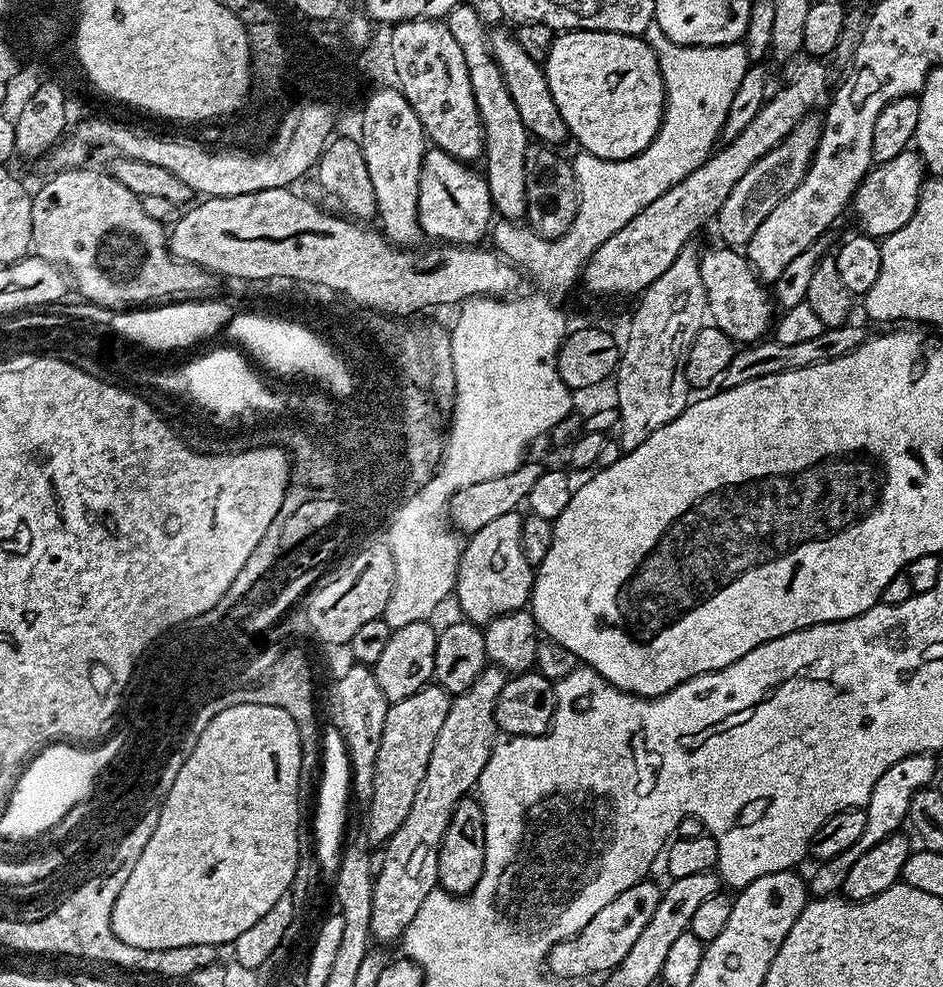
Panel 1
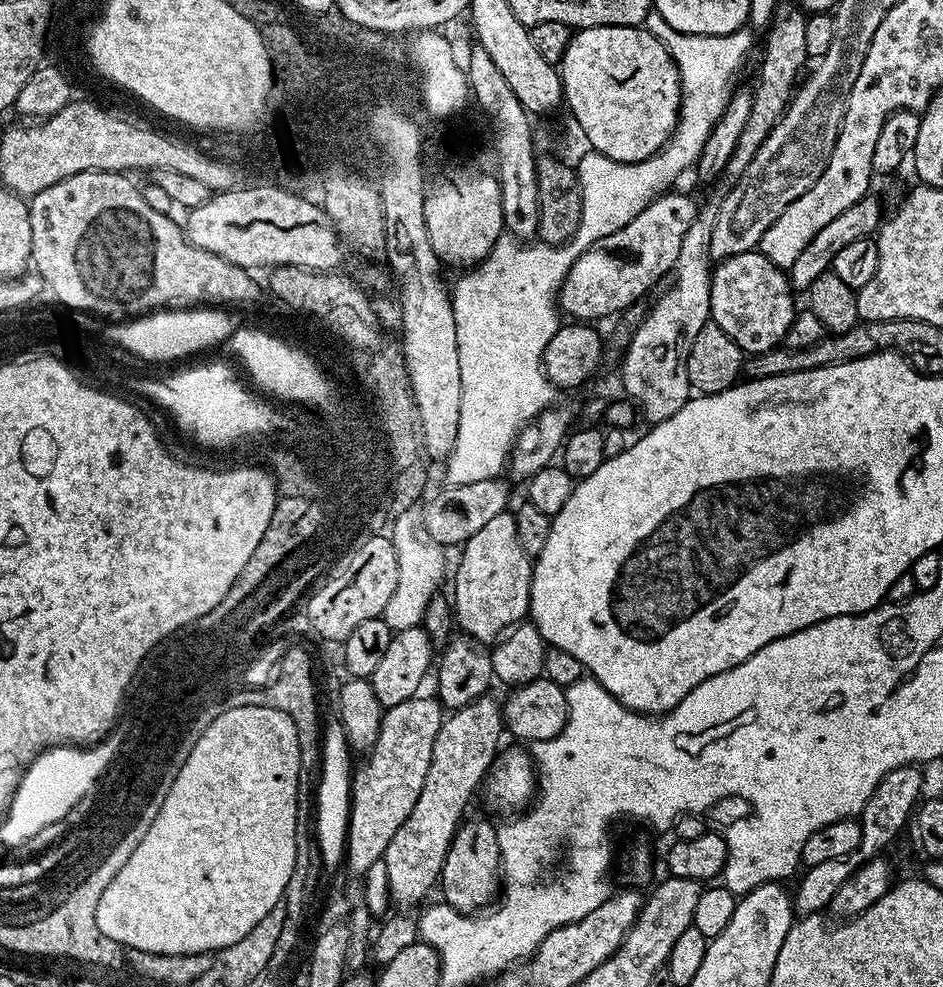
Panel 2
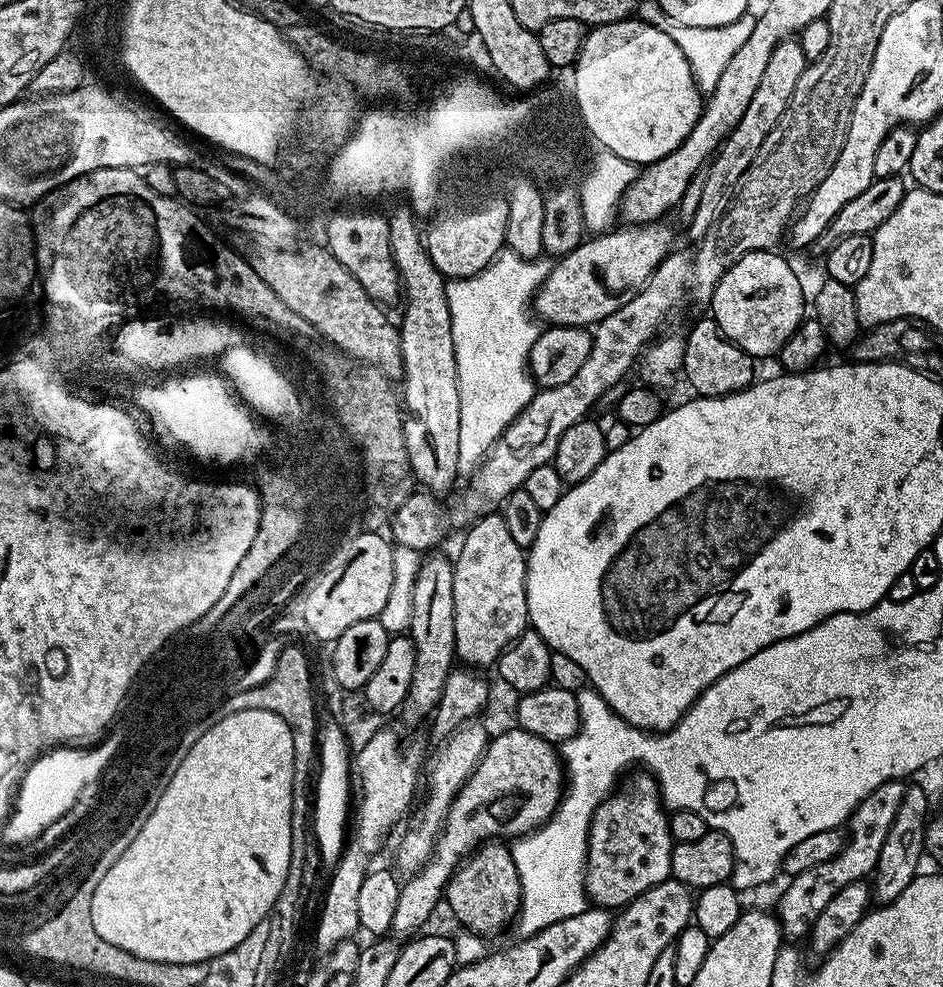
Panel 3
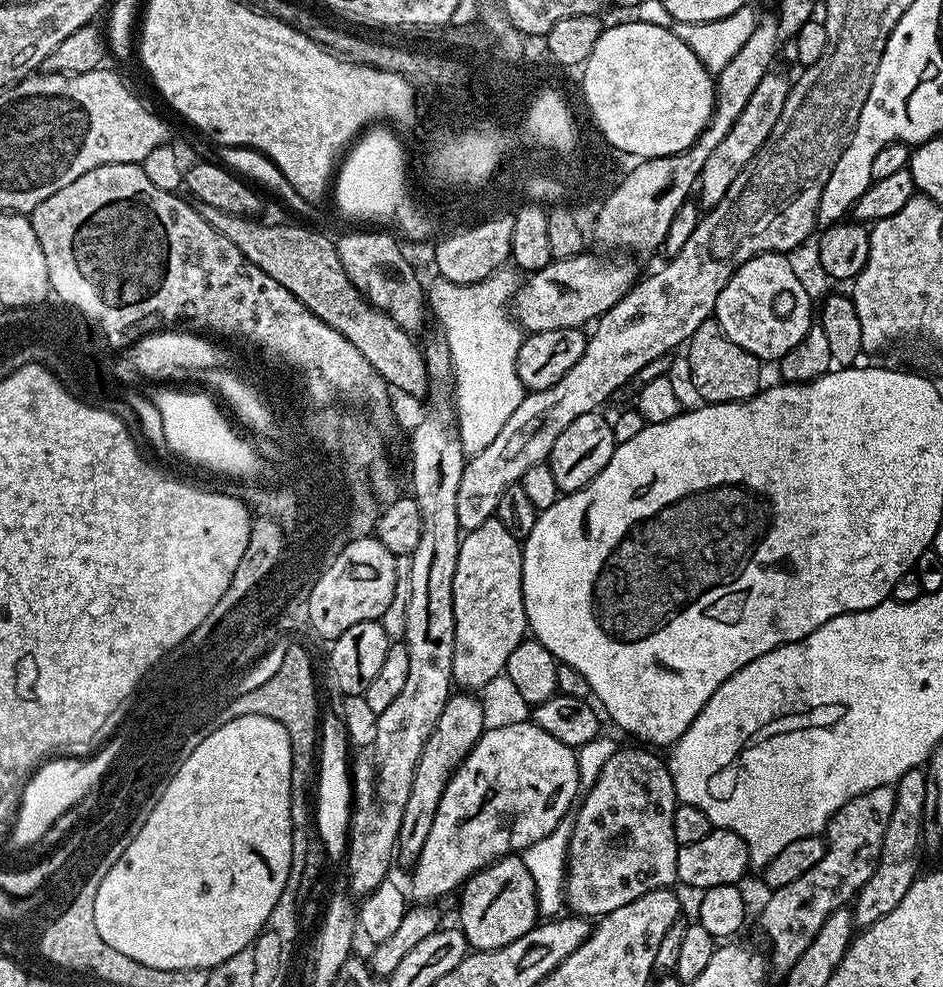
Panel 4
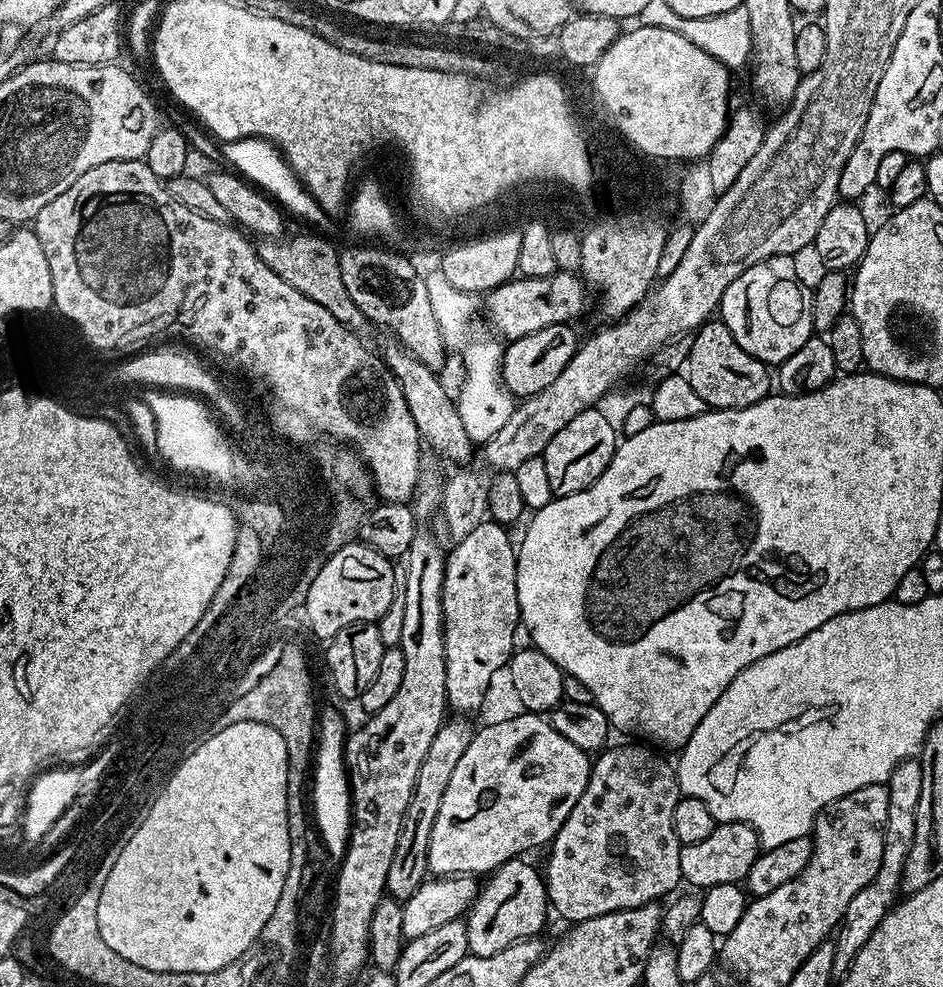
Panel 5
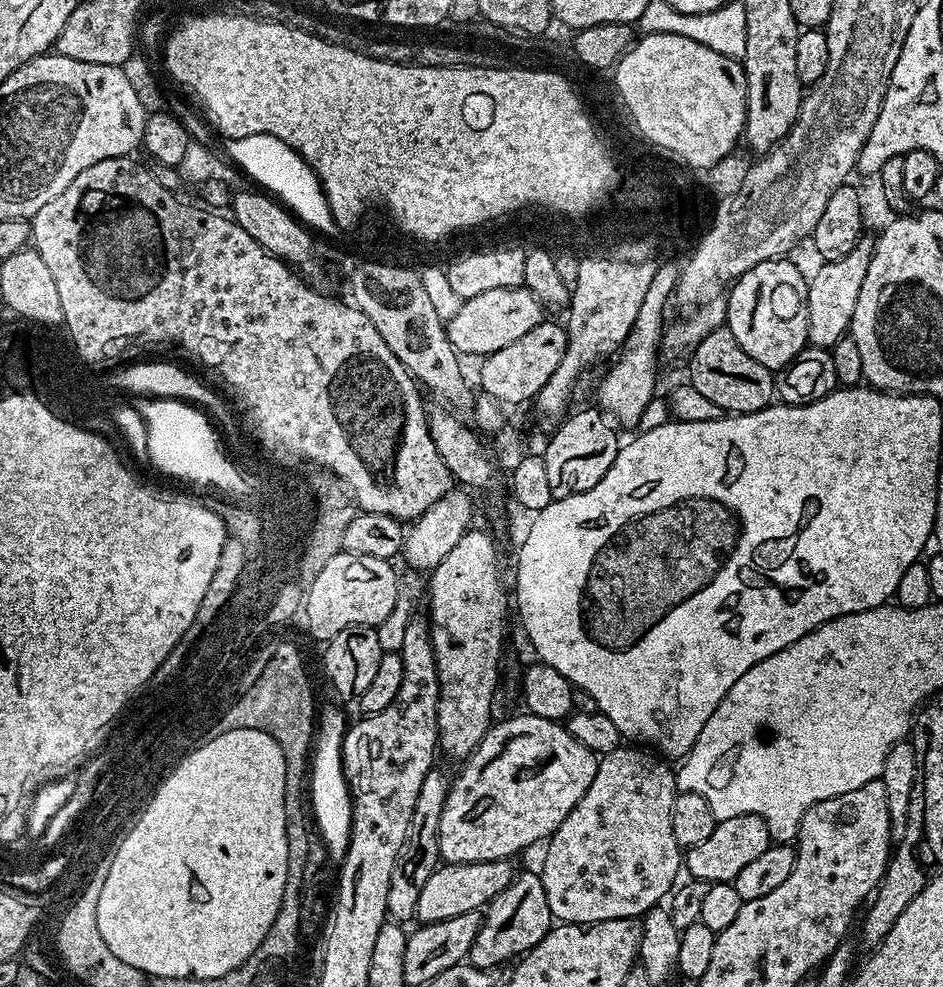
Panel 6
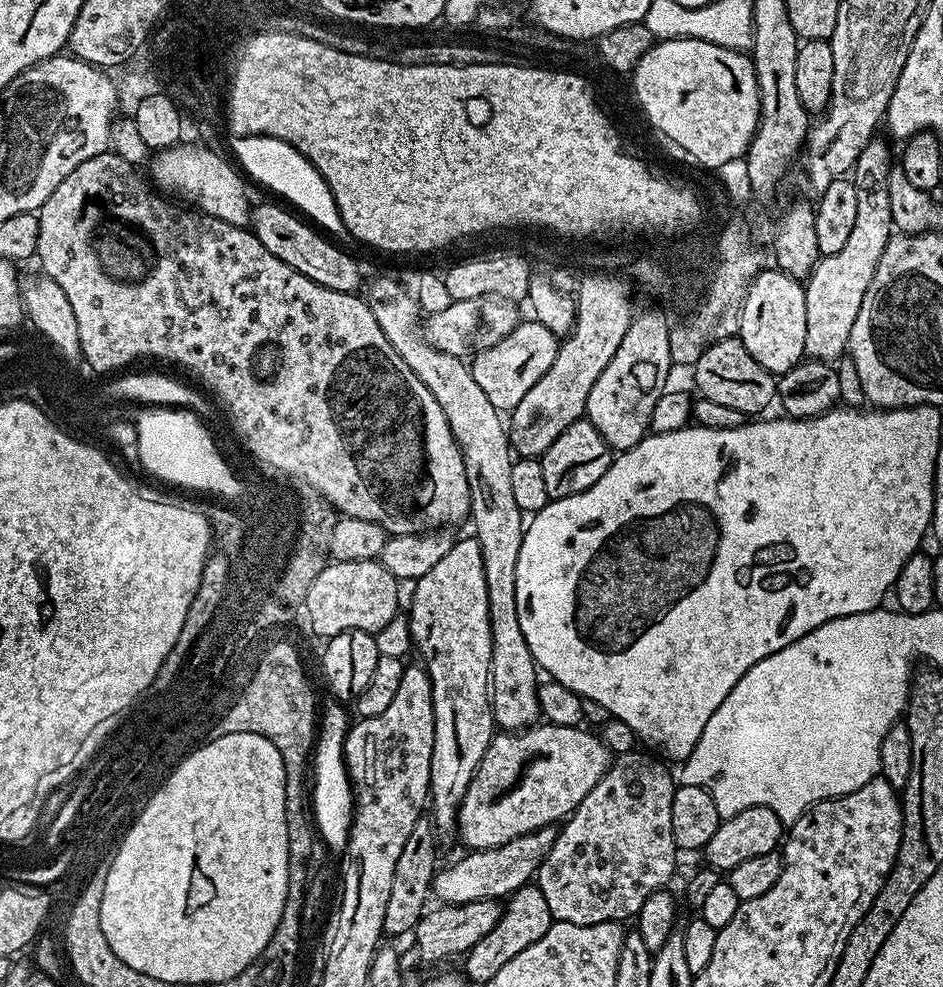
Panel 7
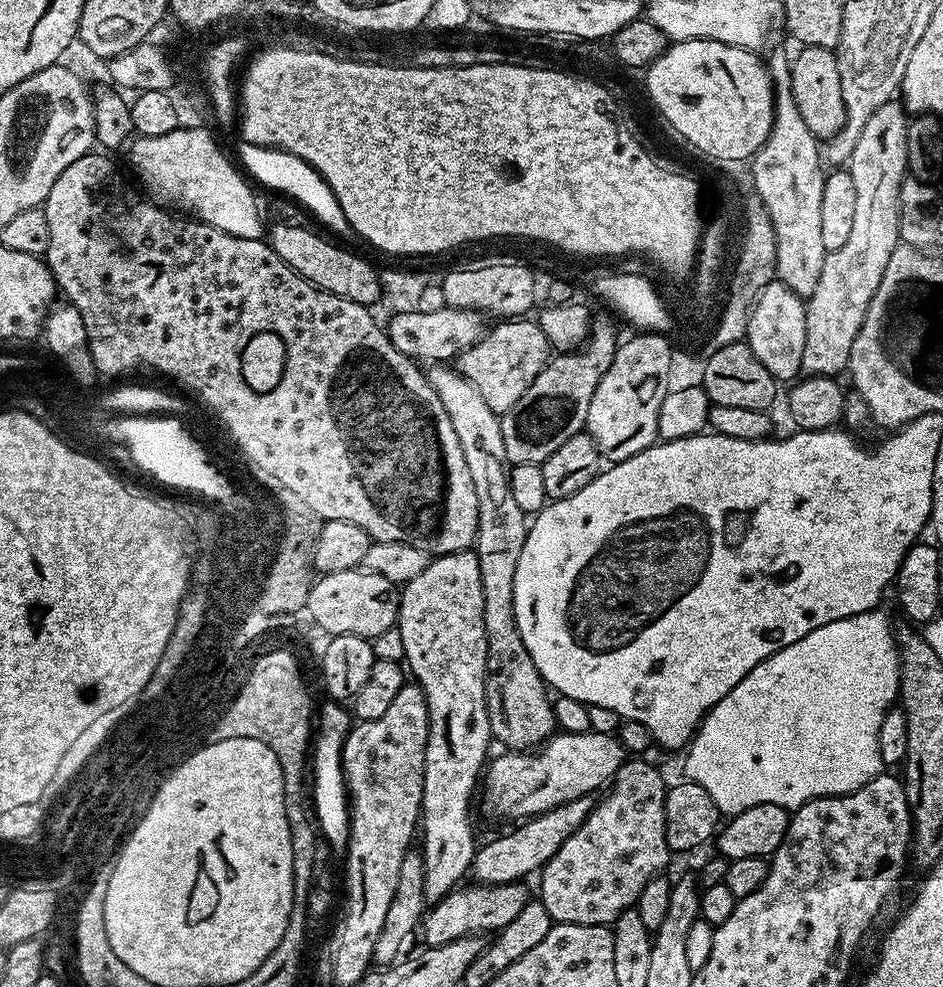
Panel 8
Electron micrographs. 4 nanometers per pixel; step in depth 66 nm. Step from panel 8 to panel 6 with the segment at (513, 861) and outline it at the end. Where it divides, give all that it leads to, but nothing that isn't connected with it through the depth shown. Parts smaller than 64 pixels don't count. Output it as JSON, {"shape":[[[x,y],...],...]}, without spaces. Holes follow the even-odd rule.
{"shape":[[[509,859],[466,864],[441,863],[418,894],[415,919],[420,924],[433,924],[483,909],[513,880],[516,869],[511,864]]]}

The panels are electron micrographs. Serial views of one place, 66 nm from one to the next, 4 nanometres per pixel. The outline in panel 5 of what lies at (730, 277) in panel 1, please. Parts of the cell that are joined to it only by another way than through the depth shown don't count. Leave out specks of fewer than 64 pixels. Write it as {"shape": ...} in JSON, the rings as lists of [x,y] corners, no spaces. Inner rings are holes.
{"shape":[[[771,256],[769,260],[750,266],[730,286],[726,286],[726,294],[722,294],[718,309],[722,320],[733,335],[738,346],[767,366],[778,366],[794,350],[798,350],[814,334],[812,326],[812,292],[798,280],[794,272],[794,262],[791,256]]]}

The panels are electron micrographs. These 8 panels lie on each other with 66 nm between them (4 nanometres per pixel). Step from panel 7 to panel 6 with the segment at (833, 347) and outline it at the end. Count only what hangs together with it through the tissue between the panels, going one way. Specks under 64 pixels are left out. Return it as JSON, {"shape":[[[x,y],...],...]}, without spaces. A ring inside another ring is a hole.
{"shape":[[[862,238],[846,254],[846,258],[829,260],[822,266],[813,280],[808,281],[808,344],[814,348],[826,348],[831,350],[840,339],[849,335],[854,318],[854,306],[858,302],[858,293],[862,291],[862,278],[866,278],[866,270],[870,270],[873,241]]]}

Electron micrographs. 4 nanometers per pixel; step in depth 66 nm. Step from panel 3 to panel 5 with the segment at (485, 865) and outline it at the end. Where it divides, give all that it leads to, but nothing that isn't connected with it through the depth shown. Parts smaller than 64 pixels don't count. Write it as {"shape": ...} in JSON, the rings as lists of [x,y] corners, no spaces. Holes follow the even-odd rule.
{"shape":[[[517,858],[508,860],[503,866],[491,873],[488,885],[484,884],[479,889],[476,900],[466,913],[468,925],[468,950],[473,956],[490,958],[498,954],[498,950],[506,950],[506,946],[514,946],[519,940],[530,940],[541,935],[544,923],[550,917],[550,905],[548,903],[548,886],[545,877],[532,864],[527,864],[527,859]]]}

